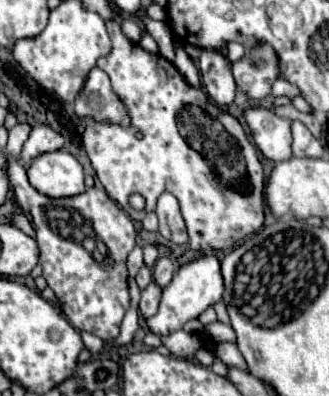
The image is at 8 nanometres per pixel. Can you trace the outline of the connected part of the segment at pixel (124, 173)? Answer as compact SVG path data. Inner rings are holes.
M114 19L106 21L106 29L108 35L110 35L112 49L110 55L106 55L106 57L102 57L98 61L98 67L108 73L108 77L112 81L112 89L118 93L118 97L122 97L122 101L124 101L124 105L128 107L128 113L130 113L130 125L126 129L114 127L114 125L100 125L100 123L90 121L88 127L86 127L86 131L84 131L84 135L82 135L84 149L86 149L86 153L88 153L90 161L92 161L92 167L96 171L100 183L104 185L106 193L114 201L118 201L128 211L128 215L134 221L142 221L146 213L154 211L156 209L156 199L164 191L172 193L180 201L182 217L186 221L186 229L188 229L188 235L190 235L190 247L194 251L200 251L200 253L212 253L212 251L220 251L220 249L230 249L238 241L242 241L248 235L252 235L254 231L258 231L262 227L262 223L264 223L264 188L266 177L263 166L258 161L256 147L248 141L248 137L246 137L242 125L238 123L238 119L234 119L226 111L218 111L218 119L222 121L224 129L232 137L236 137L236 141L242 147L242 154L246 157L247 179L250 182L249 187L252 188L252 191L248 195L238 195L236 191L220 185L216 181L216 175L214 175L212 167L208 165L208 161L200 153L196 153L192 147L188 147L186 141L178 135L176 115L186 105L196 105L198 103L198 106L204 109L207 105L205 93L192 87L192 85L188 85L186 79L178 73L178 69L170 61L166 61L160 55L152 55L152 53L148 53L139 44L134 44L130 40L127 40L121 31L120 22ZM136 133L142 133L144 137L138 139ZM132 193L140 193L146 199L146 207L142 211L134 211L130 207L128 197Z

